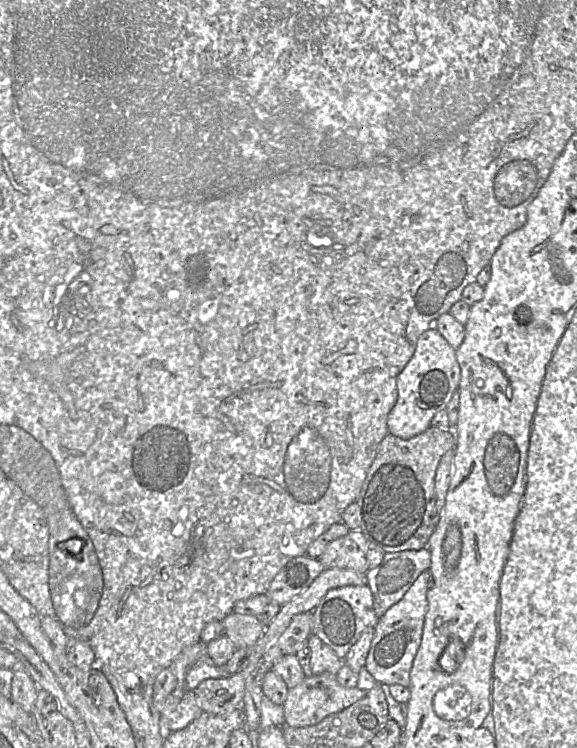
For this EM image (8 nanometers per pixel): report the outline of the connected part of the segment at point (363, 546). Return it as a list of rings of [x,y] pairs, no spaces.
[[[361,530],[349,531],[345,536],[330,542],[319,558],[325,569],[350,569],[366,573],[370,568],[367,560],[368,540]]]

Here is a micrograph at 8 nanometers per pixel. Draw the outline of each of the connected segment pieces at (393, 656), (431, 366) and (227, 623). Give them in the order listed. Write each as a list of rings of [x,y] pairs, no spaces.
[[[422,572],[403,598],[378,619],[374,637],[369,650],[365,668],[378,684],[410,685],[410,671],[422,640],[425,616],[428,610],[428,590],[431,583],[431,572]]]
[[[436,328],[424,331],[417,340],[413,356],[397,377],[397,401],[388,414],[388,433],[409,439],[426,431],[435,414],[446,410],[459,382],[460,367],[455,350]]]
[[[231,612],[222,623],[224,635],[232,641],[236,649],[254,646],[265,631],[265,627],[253,615]]]

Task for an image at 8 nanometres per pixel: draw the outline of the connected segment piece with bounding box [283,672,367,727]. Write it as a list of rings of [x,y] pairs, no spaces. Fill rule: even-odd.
[[[329,672],[305,677],[297,686],[290,688],[284,703],[284,717],[291,727],[316,725],[327,716],[340,712],[362,699],[367,691],[358,687],[346,688],[339,684],[337,676]]]

